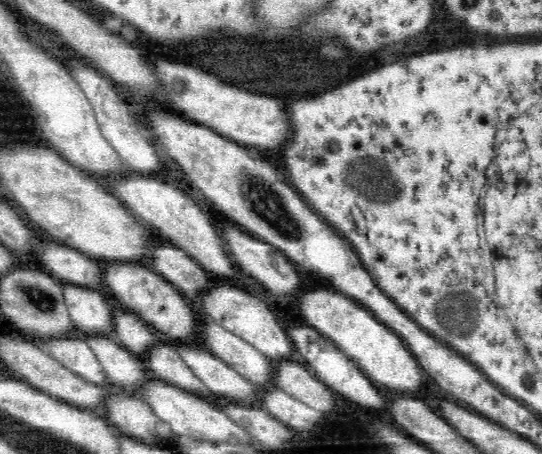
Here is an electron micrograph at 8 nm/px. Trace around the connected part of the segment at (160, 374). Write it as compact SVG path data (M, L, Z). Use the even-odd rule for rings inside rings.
M153 344L153 349L144 356L144 368L154 372L156 378L180 386L193 395L212 394L209 388L187 367L178 351L166 344Z

